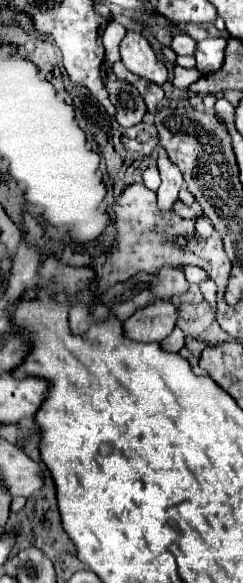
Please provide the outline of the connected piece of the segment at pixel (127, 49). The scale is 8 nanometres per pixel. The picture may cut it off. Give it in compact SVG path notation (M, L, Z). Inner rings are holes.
M127 31L127 35L119 45L119 51L123 65L131 73L157 85L163 85L167 81L167 67L161 61L163 57L151 47L151 43L143 33Z

